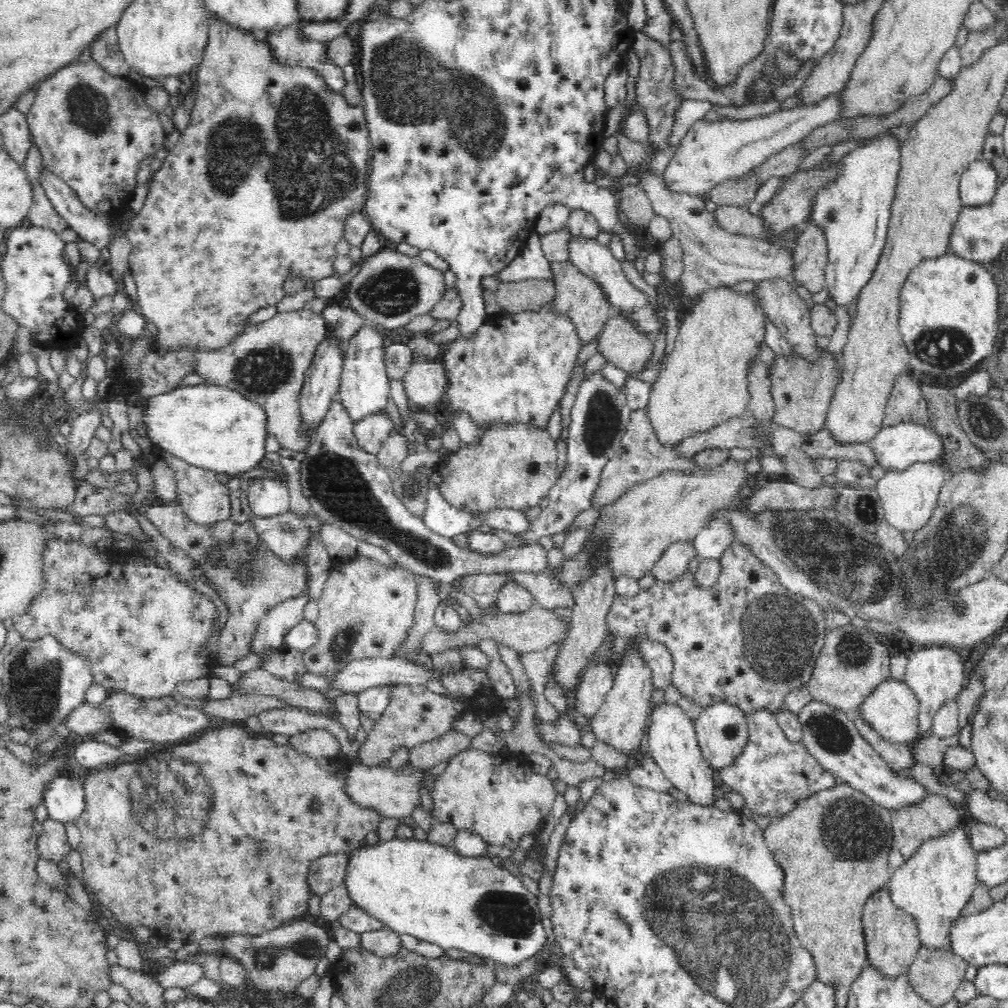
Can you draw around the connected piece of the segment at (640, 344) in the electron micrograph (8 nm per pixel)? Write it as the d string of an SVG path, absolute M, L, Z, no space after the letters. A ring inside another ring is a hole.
M615 313L603 320L596 339L596 352L618 368L639 373L650 358L653 345L650 340L635 332L629 322Z

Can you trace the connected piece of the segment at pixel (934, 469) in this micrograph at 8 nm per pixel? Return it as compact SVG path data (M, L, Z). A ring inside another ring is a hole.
M940 460L914 462L906 470L886 471L886 474L876 482L873 488L880 498L885 521L901 533L918 531L930 520L937 503L938 492L942 486L945 486L948 477L947 468Z

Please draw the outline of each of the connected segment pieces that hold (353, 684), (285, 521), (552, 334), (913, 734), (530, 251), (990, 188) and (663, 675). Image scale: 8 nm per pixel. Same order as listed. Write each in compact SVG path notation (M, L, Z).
M400 657L359 658L350 662L342 674L333 679L334 686L344 692L360 692L388 683L424 683L438 672L418 668Z
M252 512L248 522L265 546L286 558L298 547L308 545L308 530L318 530L318 521L312 514L306 521L298 521L290 512L274 517L261 517Z
M548 304L540 312L530 312L530 314L512 313L508 315L508 318L505 316L504 318L488 318L484 328L480 330L478 338L474 338L472 342L458 337L447 344L441 362L444 362L448 369L450 384L446 399L440 407L443 404L451 405L450 408L446 407L449 412L454 407L462 407L477 423L494 419L508 419L508 421L531 422L546 427L554 406L562 398L580 351L573 326L562 316L553 316L549 312L550 307L551 304Z
M889 678L882 682L862 704L860 711L892 743L909 746L923 736L920 732L920 701L905 681Z
M535 231L519 252L519 256L500 273L502 281L520 280L534 277L550 277L548 260L541 249L540 235Z
M977 159L961 174L959 197L963 207L977 207L992 200L1000 182L989 162Z
M658 639L642 640L642 651L644 659L648 659L654 675L653 683L657 690L666 690L672 686L674 676L674 655L666 643Z

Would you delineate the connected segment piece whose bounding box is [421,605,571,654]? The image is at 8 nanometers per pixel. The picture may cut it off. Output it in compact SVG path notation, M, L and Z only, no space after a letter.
M535 606L522 614L502 614L498 612L496 615L483 614L482 620L475 620L470 627L460 628L457 632L446 633L442 630L434 628L422 642L422 649L428 654L442 652L446 648L455 648L456 645L468 641L468 643L476 643L482 638L492 638L493 640L502 641L511 649L520 652L541 652L552 646L564 646L568 642L570 636L570 622L564 620L562 616L558 616L552 608L544 608Z

